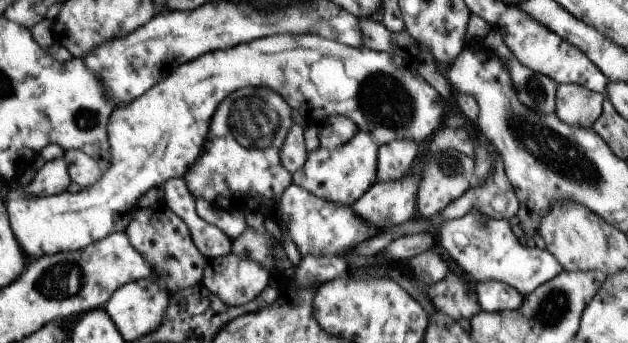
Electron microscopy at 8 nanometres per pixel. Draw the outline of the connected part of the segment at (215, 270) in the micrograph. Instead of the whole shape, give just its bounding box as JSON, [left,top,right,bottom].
[201,252,272,306]

